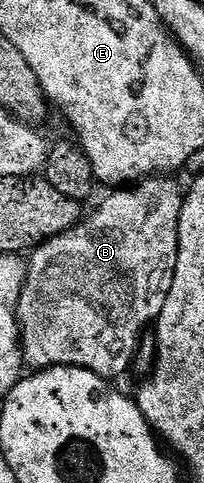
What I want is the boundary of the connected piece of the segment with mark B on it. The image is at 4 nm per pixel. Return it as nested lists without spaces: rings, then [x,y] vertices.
[[[147,178],[125,190],[114,190],[110,197],[91,214],[87,220],[79,222],[75,228],[67,227],[59,236],[48,243],[35,248],[28,260],[26,281],[18,303],[18,335],[22,359],[31,369],[45,370],[48,368],[83,368],[103,378],[122,376],[135,363],[140,341],[146,327],[157,321],[158,315],[164,310],[164,302],[168,298],[168,290],[174,281],[176,258],[178,257],[178,219],[184,199],[183,189],[178,189],[170,178]]]

